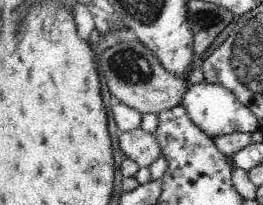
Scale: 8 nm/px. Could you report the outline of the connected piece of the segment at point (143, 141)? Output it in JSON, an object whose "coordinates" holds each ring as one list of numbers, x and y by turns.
{"coordinates":[[143,127,123,133,120,136,120,147,127,157,139,162,142,167,152,166,163,155,156,136]]}

